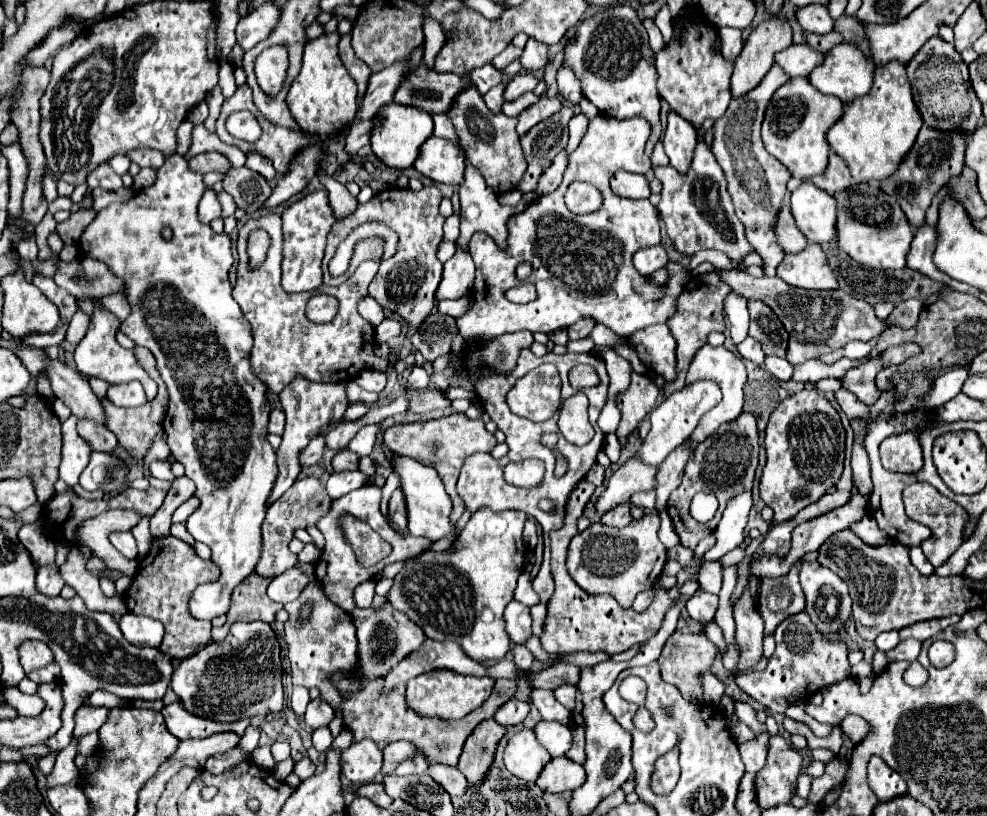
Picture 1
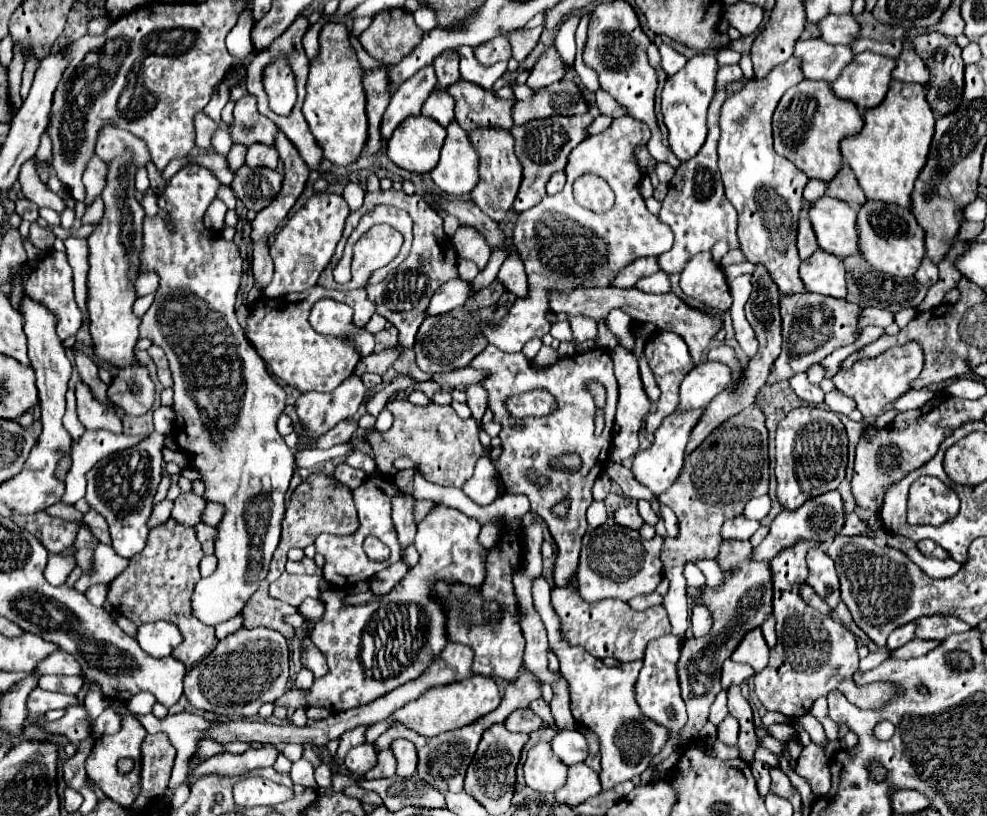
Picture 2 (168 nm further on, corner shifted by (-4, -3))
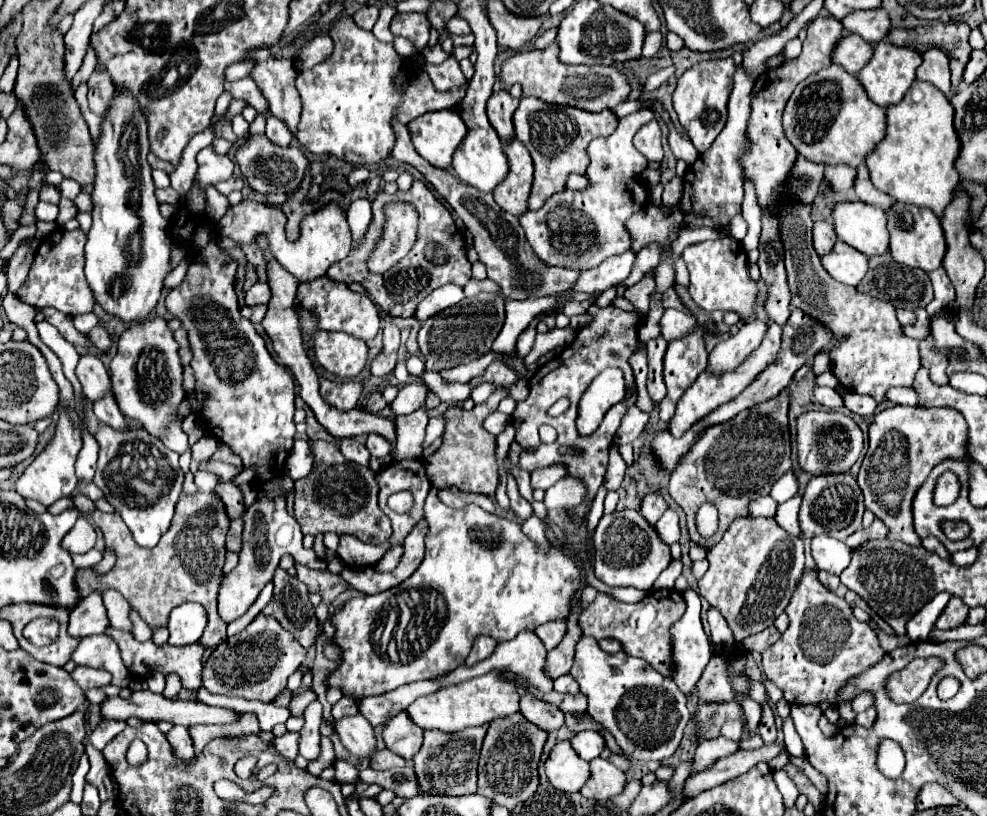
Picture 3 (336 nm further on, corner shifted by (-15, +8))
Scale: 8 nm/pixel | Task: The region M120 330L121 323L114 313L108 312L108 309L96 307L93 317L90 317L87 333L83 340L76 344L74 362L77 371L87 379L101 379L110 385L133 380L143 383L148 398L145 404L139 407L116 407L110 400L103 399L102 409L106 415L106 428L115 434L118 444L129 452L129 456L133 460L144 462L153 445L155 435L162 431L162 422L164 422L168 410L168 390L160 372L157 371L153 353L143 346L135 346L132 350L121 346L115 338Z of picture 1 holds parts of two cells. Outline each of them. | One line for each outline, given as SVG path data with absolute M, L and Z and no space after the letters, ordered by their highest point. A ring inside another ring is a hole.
M99 306L94 309L93 317L90 317L89 327L83 340L76 344L74 359L76 369L87 379L97 378L103 380L110 385L130 382L133 380L141 381L148 400L154 398L157 394L157 383L145 373L145 369L141 368L140 364L133 354L133 351L127 350L117 341L116 334L121 330L121 323L114 316L114 313L108 312L108 309L102 309Z
M135 346L132 351L141 368L144 368L145 373L157 383L157 394L154 395L154 398L146 401L145 404L139 407L116 407L116 405L112 405L110 400L103 399L102 409L106 415L106 428L109 428L115 434L118 444L129 452L129 456L133 460L144 462L145 457L149 453L149 449L153 445L155 435L162 431L162 422L164 422L166 411L168 410L168 390L165 382L161 378L160 372L157 371L153 353L143 346Z

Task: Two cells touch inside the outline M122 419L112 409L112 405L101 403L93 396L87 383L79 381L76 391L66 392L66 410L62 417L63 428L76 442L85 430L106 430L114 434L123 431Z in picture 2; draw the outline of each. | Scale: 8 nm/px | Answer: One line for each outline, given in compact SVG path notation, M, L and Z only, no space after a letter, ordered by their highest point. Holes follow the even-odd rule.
M82 381L76 386L76 411L86 430L106 430L114 434L123 431L122 419L117 416L112 405L96 399L89 385Z
M73 389L66 392L66 410L62 417L62 425L71 436L72 442L76 442L85 434L85 426L82 426L76 411L76 391Z

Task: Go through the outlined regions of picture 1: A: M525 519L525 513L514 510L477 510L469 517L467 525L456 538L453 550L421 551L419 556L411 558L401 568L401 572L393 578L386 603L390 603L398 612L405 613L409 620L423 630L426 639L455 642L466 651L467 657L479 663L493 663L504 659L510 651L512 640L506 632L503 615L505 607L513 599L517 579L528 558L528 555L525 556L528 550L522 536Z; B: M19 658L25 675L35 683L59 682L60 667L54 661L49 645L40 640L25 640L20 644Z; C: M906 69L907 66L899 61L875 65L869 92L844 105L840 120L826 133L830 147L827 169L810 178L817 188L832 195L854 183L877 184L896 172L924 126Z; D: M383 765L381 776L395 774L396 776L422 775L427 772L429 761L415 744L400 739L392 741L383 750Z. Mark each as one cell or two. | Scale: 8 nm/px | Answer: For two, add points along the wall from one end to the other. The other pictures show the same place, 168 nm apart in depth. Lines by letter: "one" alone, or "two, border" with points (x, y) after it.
A: one
B: two, border (54, 661), (36, 670), (32, 670), (26, 675)
C: two, border (830, 151), (834, 151), (845, 162), (854, 182)
D: two, border (419, 753), (416, 752), (404, 759), (394, 769), (394, 772)

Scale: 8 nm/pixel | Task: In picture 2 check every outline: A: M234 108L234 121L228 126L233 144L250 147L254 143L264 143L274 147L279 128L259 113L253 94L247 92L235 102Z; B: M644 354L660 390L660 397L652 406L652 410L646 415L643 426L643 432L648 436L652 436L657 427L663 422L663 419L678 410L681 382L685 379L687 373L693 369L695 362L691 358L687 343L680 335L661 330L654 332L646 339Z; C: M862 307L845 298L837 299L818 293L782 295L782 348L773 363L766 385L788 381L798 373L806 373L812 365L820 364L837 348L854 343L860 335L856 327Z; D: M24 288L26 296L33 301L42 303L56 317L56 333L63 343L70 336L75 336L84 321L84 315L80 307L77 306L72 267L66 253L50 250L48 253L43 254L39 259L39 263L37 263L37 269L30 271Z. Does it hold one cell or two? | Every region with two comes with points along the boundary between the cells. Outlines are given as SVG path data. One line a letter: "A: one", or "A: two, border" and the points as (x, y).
A: one
B: one
C: one
D: one

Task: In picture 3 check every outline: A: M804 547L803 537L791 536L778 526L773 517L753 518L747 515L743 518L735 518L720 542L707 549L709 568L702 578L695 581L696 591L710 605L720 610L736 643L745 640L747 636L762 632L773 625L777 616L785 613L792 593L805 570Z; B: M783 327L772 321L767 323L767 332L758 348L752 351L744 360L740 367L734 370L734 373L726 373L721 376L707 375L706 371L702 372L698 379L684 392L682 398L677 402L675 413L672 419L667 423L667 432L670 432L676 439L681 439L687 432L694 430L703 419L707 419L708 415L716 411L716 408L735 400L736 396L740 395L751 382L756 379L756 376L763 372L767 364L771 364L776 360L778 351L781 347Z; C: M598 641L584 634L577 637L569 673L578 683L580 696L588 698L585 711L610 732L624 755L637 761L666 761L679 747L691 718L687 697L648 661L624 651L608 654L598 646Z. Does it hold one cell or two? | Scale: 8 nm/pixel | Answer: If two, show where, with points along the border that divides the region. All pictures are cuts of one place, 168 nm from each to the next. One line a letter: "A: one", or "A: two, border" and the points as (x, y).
A: one
B: one
C: one

